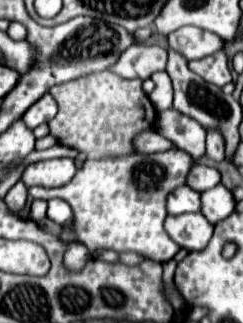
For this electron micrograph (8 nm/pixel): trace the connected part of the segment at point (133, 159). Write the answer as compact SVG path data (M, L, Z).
M180 148L156 154L132 154L108 160L86 160L84 168L60 188L32 186L28 194L32 198L50 200L62 198L72 206L74 220L70 230L76 240L82 242L90 252L106 248L116 252L136 252L154 262L168 262L176 256L180 246L170 240L164 230L166 198L174 188L186 184L186 176L194 166L194 158Z

